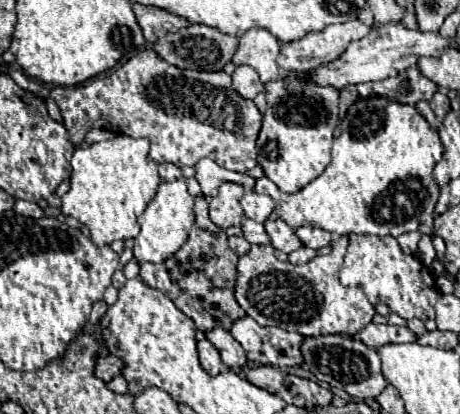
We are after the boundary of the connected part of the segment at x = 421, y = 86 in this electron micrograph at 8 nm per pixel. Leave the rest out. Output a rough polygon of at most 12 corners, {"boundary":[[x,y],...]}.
{"boundary":[[409,67],[397,77],[339,91],[339,119],[351,103],[381,95],[397,103],[431,101],[437,85]]}

